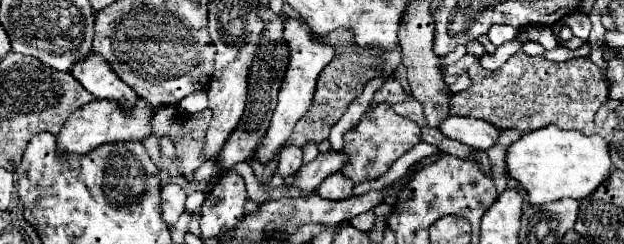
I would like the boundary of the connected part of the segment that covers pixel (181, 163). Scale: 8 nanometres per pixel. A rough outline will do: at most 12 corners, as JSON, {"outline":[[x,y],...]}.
{"outline":[[211,111],[175,117],[169,137],[175,167],[191,183]]}

